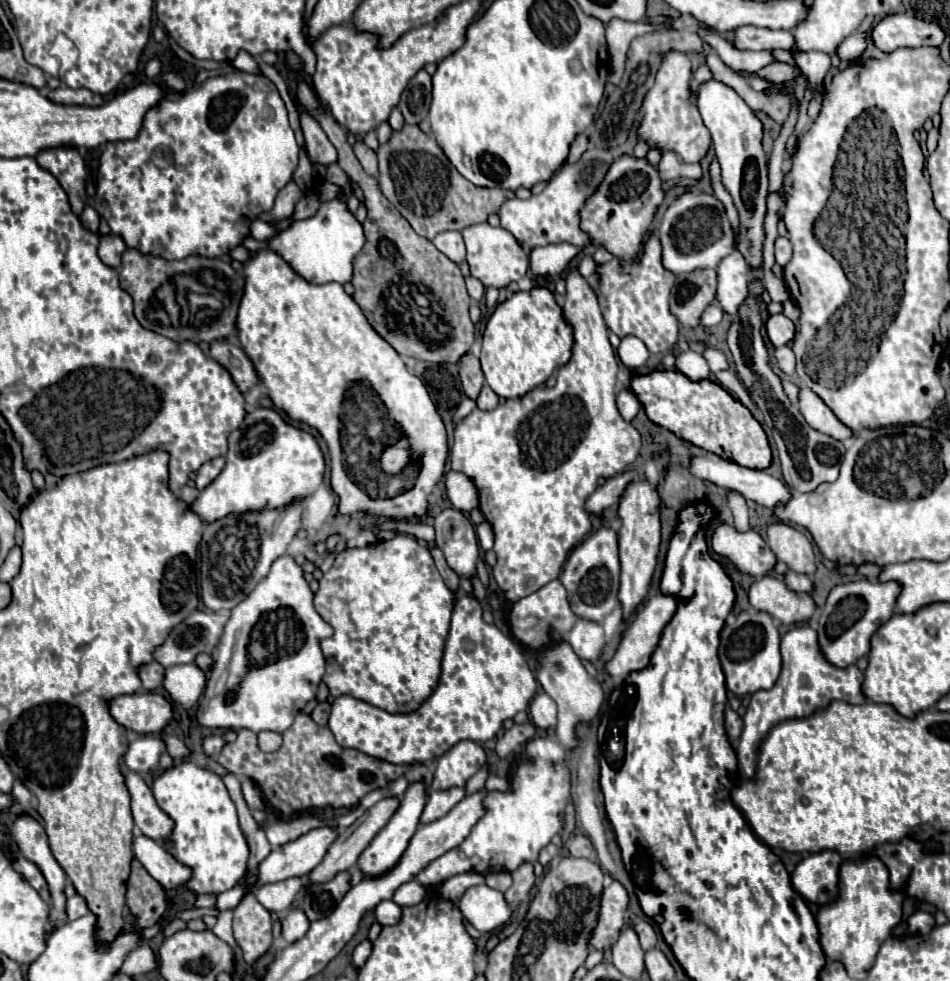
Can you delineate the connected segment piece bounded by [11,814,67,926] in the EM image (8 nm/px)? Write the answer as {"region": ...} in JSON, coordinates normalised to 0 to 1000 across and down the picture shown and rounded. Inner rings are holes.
{"region":[[[22,830],[12,840],[12,852],[18,858],[22,871],[43,885],[43,889],[52,901],[54,915],[56,915],[56,926],[54,926],[52,938],[58,944],[66,944],[71,940],[71,936],[68,936],[68,911],[66,911],[66,903],[68,903],[71,893],[68,893],[66,885],[60,881],[58,873],[54,871],[47,844],[35,832]]]}

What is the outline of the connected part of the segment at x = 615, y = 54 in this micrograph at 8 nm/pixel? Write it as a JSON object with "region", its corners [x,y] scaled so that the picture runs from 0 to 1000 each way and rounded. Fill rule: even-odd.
{"region":[[[645,20],[639,24],[637,33],[639,33],[639,49],[643,55],[643,75],[641,75],[643,86],[649,86],[656,77],[656,71],[658,71],[656,57],[660,55],[664,41],[694,29],[700,29],[700,27],[685,27],[679,22],[656,22],[656,20]]]}

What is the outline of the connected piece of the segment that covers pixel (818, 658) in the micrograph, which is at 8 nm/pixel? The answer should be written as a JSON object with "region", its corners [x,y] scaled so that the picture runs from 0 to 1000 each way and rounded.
{"region":[[[837,638],[822,650],[822,669],[824,669],[824,681],[814,701],[799,703],[791,709],[791,716],[786,720],[786,728],[782,730],[782,748],[780,758],[776,762],[778,781],[782,785],[782,791],[791,793],[795,787],[795,775],[797,775],[797,762],[799,756],[805,752],[805,748],[828,732],[845,732],[854,730],[858,724],[868,722],[877,714],[887,714],[894,718],[908,718],[911,709],[906,707],[906,695],[908,685],[902,679],[894,681],[879,681],[875,679],[862,665],[860,659],[860,644],[854,638]]]}

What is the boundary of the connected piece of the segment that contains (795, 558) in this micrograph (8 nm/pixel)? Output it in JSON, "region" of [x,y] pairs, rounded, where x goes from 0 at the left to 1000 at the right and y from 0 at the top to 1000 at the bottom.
{"region":[[[818,532],[807,536],[807,557],[814,561],[820,573],[826,573],[833,581],[856,585],[858,583],[858,565],[856,557],[847,544],[837,540],[831,534]]]}

